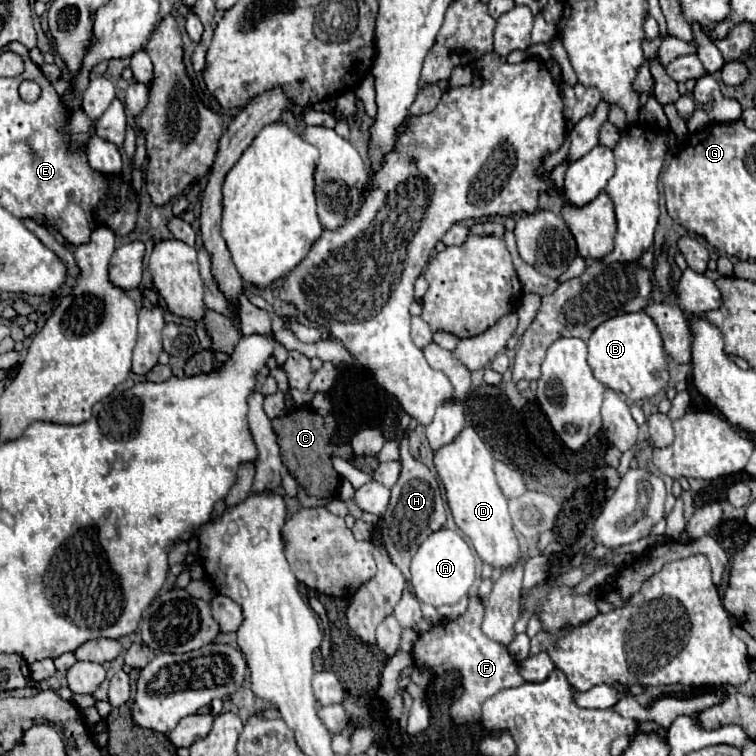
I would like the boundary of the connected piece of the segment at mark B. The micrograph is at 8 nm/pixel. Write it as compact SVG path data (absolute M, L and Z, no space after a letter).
M646 311L616 315L600 323L588 339L588 365L598 381L618 393L624 393L630 401L650 399L668 385L668 365L662 337Z

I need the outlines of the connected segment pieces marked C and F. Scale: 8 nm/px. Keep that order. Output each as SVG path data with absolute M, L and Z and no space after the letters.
M296 407L296 409L286 411L282 417L272 419L272 429L274 429L276 437L278 437L282 463L296 477L298 485L304 487L308 495L314 495L314 497L334 497L338 493L340 475L336 473L336 469L332 467L332 463L328 459L326 445L330 445L328 437L332 437L334 429L338 429L336 417L334 415L322 417L314 409Z
M470 597L468 611L460 615L454 621L444 621L434 625L430 631L420 633L418 641L414 643L412 655L416 661L416 667L426 669L434 675L440 675L444 671L458 671L462 681L462 695L454 701L450 701L450 717L454 725L464 725L464 723L480 723L482 719L482 703L496 695L502 689L508 687L518 687L524 683L522 675L518 673L518 663L516 659L508 653L504 645L498 641L488 639L480 625L484 617L484 607L478 601L478 597Z

